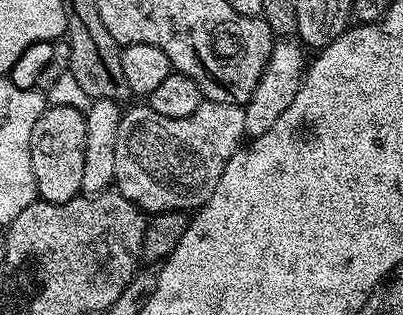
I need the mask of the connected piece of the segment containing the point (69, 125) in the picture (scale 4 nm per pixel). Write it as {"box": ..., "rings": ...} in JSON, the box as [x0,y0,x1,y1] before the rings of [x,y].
{"box":[31,106,85,203],"rings":[[[48,106],[37,117],[31,138],[33,177],[38,198],[44,203],[64,203],[81,192],[81,168],[85,166],[85,121],[84,112],[72,107]]]}

